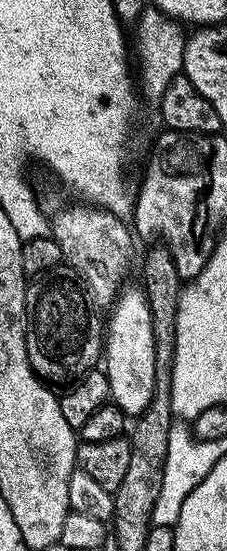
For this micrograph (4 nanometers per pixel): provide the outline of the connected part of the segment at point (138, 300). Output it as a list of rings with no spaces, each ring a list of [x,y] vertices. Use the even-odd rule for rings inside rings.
[[[122,289],[111,307],[113,315],[109,318],[109,326],[107,322],[107,333],[103,338],[103,369],[105,375],[109,377],[109,392],[112,401],[126,416],[136,416],[143,413],[153,399],[157,388],[157,377],[155,376],[157,361],[155,360],[155,336],[151,324],[151,312],[145,299],[144,289],[129,289]]]

